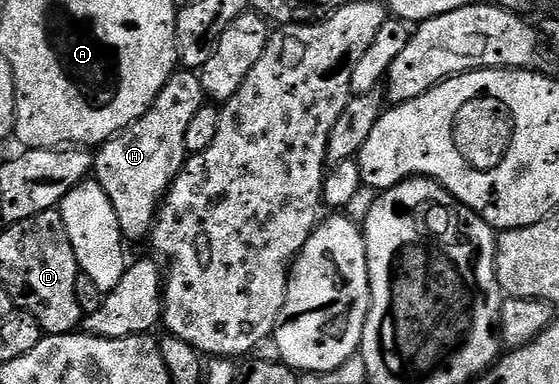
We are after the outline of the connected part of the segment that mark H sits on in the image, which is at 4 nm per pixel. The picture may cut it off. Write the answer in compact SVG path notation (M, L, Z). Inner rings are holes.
M177 70L166 82L166 86L162 86L158 98L154 98L150 110L146 110L142 118L99 145L94 156L94 179L100 183L102 190L106 190L106 198L110 198L110 206L114 206L118 214L118 226L125 241L140 240L143 236L145 239L151 233L164 195L170 190L176 175L184 169L184 162L190 155L186 150L186 129L190 127L194 114L198 114L198 110L205 107L205 104L206 97L199 75L192 70Z

